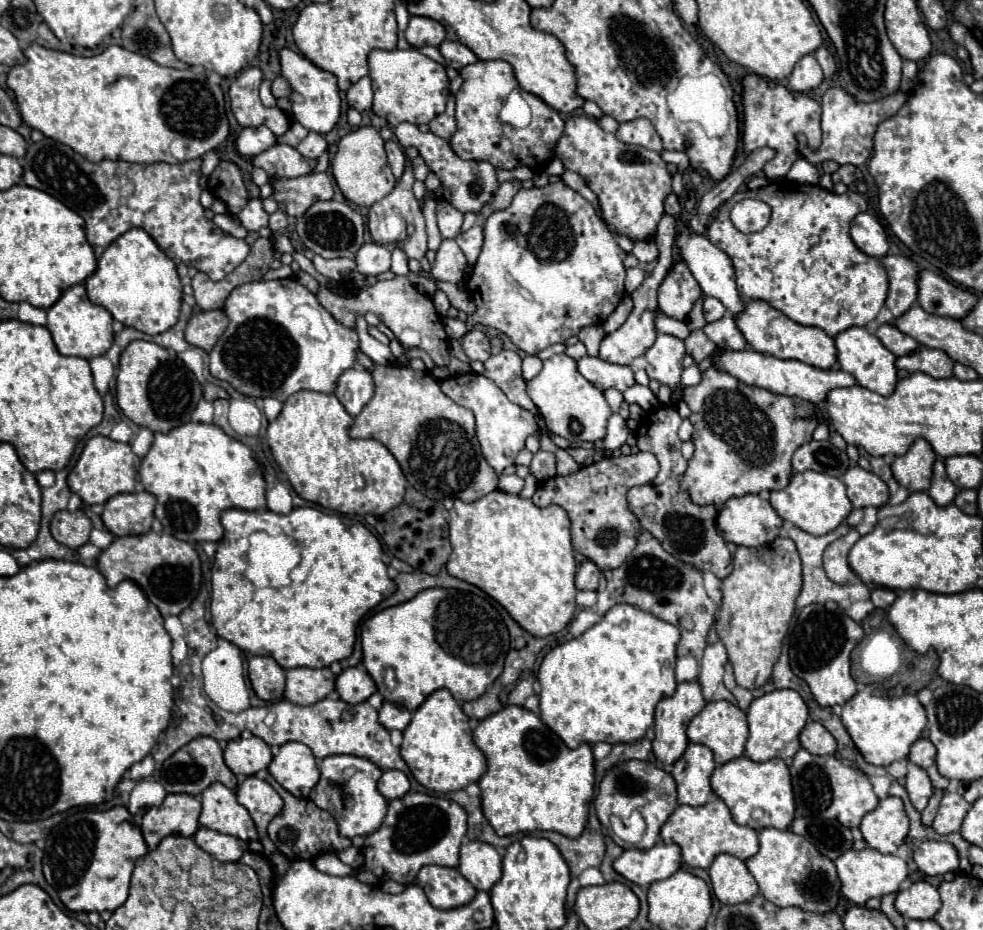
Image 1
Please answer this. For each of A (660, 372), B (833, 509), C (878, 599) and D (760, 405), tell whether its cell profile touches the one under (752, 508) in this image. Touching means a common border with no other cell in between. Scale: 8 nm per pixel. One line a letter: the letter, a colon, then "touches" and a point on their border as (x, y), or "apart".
A: apart
B: touches (776, 511)
C: apart
D: touches (738, 496)

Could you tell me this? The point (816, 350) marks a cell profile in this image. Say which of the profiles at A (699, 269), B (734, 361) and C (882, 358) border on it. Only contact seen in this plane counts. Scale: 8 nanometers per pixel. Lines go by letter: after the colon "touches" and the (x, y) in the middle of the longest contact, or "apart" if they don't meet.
A: touches (743, 310)
B: touches (791, 358)
C: touches (836, 352)

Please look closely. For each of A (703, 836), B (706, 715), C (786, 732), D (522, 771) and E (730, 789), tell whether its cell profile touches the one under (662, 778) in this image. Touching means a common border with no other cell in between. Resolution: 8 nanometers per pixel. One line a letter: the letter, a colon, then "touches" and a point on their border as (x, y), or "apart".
A: touches (665, 822)
B: apart
C: apart
D: touches (594, 794)
E: apart

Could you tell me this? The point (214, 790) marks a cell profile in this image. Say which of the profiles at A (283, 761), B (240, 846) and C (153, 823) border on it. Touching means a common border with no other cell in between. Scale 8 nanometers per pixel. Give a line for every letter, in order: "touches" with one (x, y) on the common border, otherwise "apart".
A: apart
B: touches (224, 833)
C: touches (200, 811)

